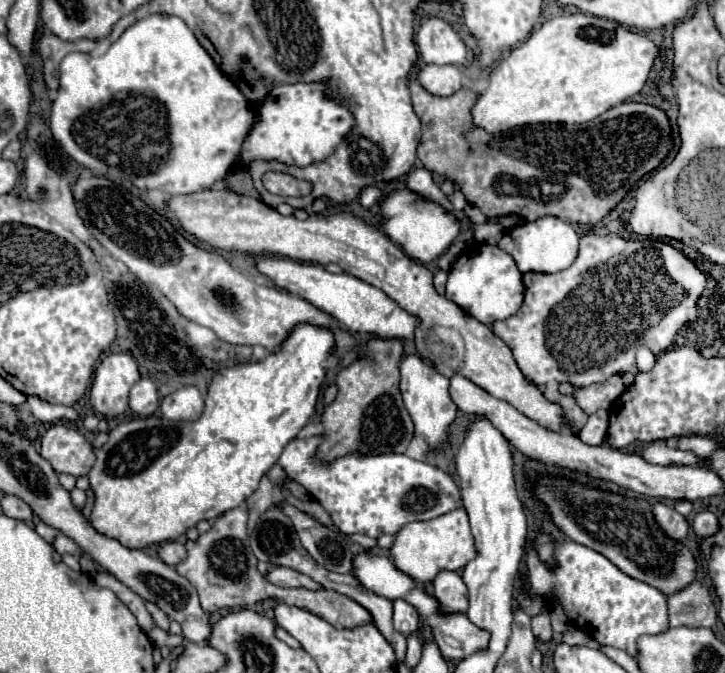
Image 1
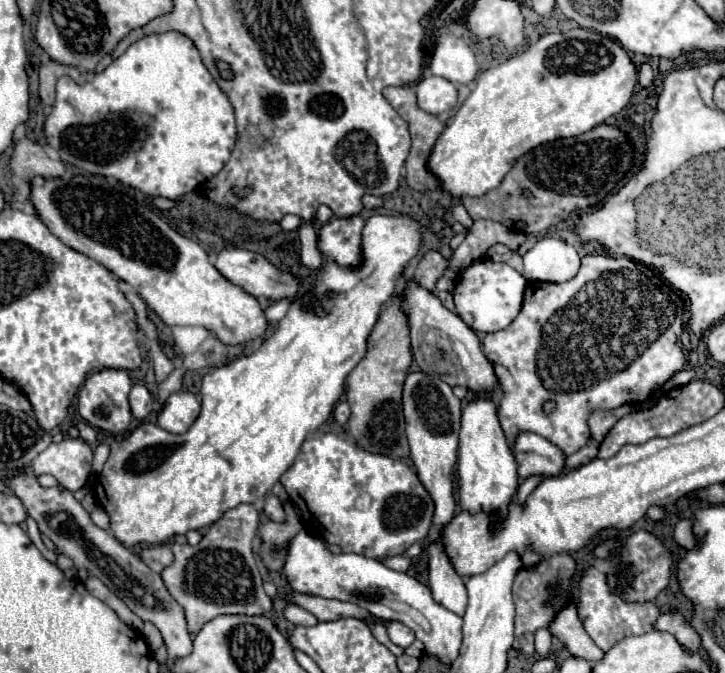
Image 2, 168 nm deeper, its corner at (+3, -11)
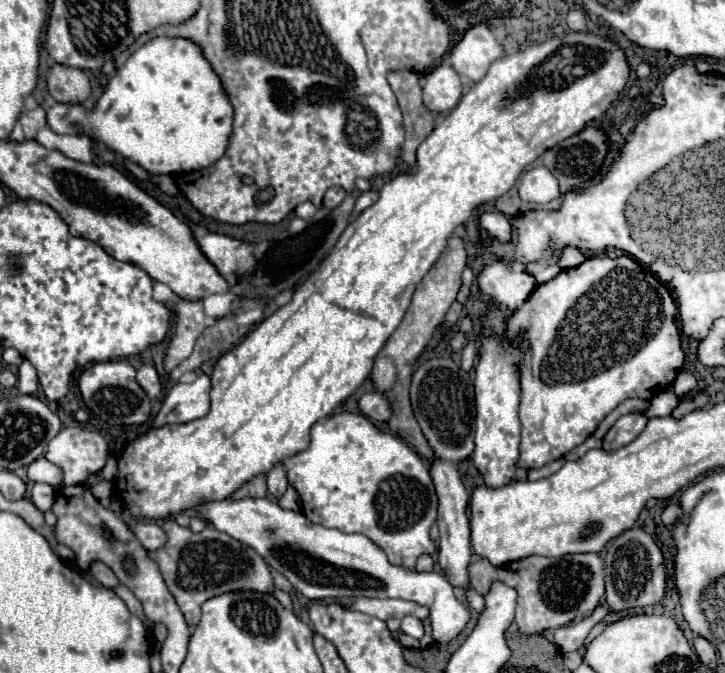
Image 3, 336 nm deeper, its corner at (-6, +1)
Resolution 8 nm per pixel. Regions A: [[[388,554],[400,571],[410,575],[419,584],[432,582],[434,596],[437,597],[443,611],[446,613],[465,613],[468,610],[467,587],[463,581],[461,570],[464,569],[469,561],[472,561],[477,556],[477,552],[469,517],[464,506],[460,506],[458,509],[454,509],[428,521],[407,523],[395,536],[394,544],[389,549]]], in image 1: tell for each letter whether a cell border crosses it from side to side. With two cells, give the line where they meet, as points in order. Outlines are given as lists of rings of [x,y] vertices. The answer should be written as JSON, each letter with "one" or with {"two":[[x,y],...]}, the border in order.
{"A":{"two":[[460,572],[442,569],[435,575],[432,582]]}}

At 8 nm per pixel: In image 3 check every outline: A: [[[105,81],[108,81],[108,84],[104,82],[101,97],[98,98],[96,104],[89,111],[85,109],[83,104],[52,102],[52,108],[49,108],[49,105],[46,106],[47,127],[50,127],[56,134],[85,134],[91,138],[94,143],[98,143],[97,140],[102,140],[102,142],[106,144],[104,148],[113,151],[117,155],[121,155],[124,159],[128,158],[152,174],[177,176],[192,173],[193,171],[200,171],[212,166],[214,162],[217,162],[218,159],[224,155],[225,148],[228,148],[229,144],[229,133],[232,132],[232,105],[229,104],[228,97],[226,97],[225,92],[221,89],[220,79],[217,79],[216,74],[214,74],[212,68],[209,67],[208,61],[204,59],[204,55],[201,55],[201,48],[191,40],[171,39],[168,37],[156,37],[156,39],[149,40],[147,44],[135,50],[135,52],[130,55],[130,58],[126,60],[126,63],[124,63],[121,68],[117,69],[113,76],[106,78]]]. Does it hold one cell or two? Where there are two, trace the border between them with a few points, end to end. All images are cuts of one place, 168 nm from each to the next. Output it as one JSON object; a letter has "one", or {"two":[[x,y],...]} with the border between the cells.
{"A":"one"}

